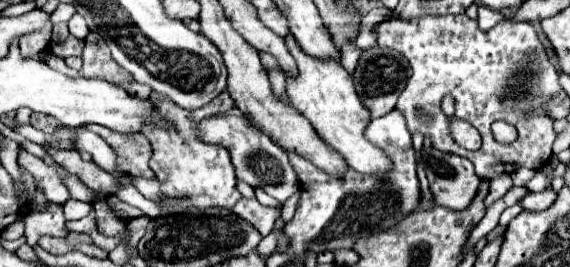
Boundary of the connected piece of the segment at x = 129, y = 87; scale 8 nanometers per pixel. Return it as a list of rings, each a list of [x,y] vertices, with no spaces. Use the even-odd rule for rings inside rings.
[[[91,31],[85,37],[85,49],[83,49],[81,57],[83,57],[81,75],[109,79],[111,83],[121,85],[125,91],[133,91],[133,95],[141,95],[141,99],[151,97],[153,89],[145,83],[135,81],[129,71],[125,71],[123,67],[117,65],[111,57],[111,51],[109,51],[105,39],[101,39],[101,35],[97,35],[95,31]]]

